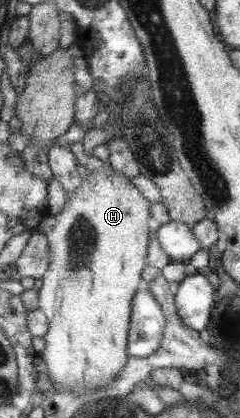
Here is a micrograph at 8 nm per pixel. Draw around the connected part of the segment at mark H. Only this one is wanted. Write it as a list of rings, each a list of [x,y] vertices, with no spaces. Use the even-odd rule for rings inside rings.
[[[110,165],[110,170],[88,170],[84,168],[81,174],[83,185],[65,202],[65,208],[59,214],[49,215],[35,231],[44,233],[49,239],[51,251],[50,269],[39,281],[39,298],[40,309],[46,314],[49,320],[50,330],[44,335],[45,347],[41,351],[42,359],[48,365],[48,375],[52,383],[59,386],[65,386],[66,389],[76,390],[78,394],[84,390],[92,390],[94,388],[102,388],[102,386],[110,386],[127,363],[127,332],[131,324],[131,299],[135,295],[135,291],[142,286],[140,272],[145,267],[146,249],[148,249],[148,233],[152,230],[149,227],[150,205],[138,189],[128,181],[128,179],[116,171],[114,166]]]

